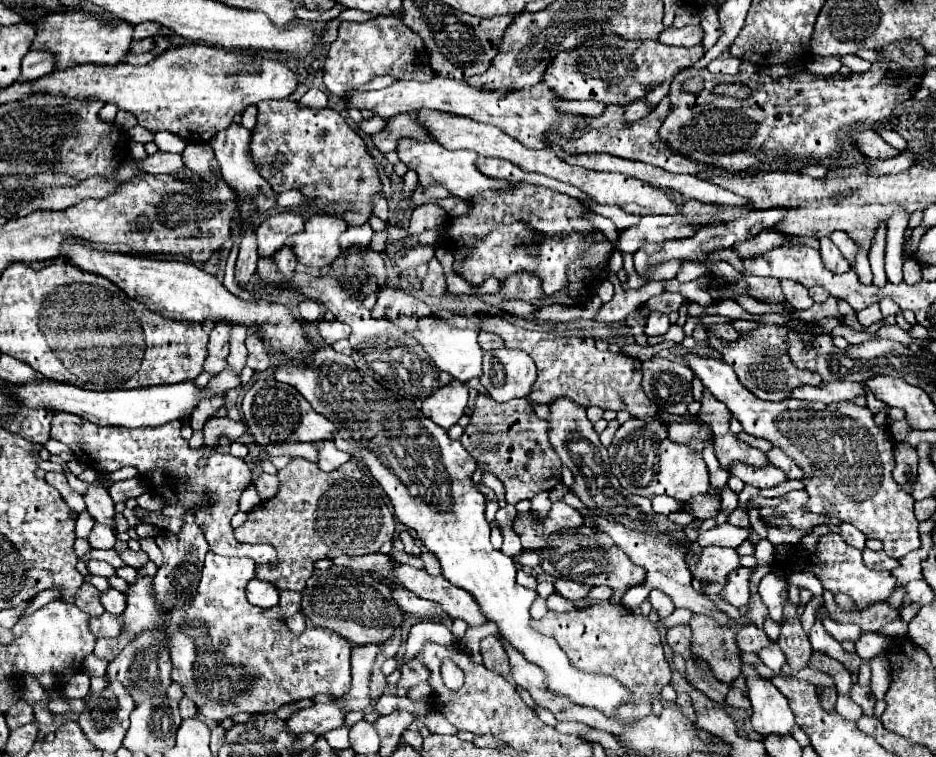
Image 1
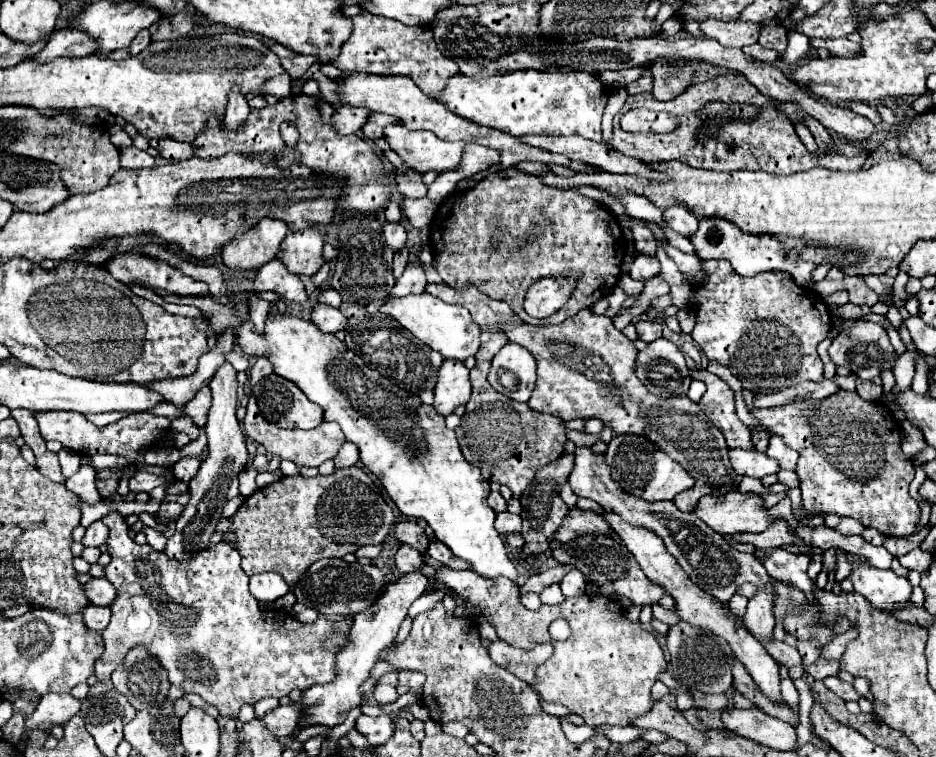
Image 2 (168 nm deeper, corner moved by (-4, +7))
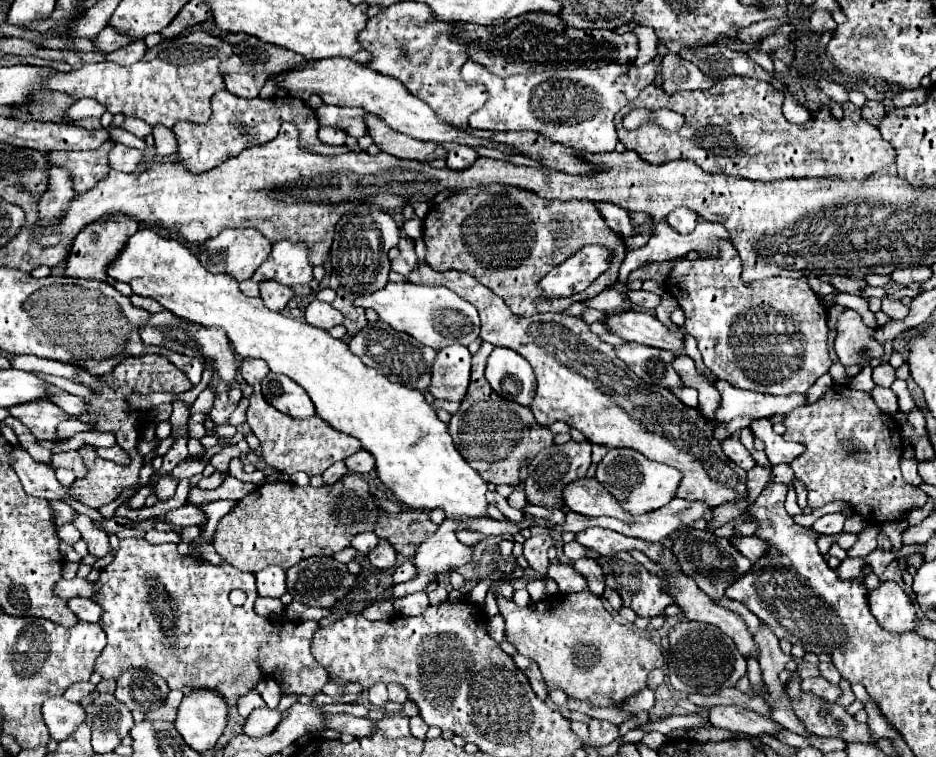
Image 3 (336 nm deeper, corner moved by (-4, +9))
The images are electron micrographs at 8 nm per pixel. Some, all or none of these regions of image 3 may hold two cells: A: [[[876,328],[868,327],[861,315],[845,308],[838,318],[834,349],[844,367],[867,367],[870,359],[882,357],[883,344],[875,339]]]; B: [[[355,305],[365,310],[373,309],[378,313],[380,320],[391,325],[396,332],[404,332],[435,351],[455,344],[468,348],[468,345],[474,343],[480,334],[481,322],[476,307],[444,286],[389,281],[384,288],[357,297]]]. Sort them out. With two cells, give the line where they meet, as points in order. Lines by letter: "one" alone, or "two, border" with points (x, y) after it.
A: one
B: one

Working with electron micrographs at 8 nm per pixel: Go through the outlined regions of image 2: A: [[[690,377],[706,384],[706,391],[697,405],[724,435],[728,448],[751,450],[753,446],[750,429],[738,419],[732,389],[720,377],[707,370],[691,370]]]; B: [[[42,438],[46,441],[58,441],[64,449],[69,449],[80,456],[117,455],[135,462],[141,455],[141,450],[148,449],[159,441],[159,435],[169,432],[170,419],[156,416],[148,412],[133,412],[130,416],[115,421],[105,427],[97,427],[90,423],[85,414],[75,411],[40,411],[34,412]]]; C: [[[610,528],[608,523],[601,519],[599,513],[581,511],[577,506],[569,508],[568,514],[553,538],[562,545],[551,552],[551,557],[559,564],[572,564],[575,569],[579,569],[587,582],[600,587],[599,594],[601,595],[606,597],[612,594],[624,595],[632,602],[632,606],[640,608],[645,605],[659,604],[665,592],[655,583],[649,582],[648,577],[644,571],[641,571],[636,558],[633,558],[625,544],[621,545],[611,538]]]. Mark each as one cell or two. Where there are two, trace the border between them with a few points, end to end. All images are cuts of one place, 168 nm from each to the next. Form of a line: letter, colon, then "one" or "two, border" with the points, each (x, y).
A: one
B: one
C: two, border (610, 537), (605, 535), (582, 535), (562, 544)

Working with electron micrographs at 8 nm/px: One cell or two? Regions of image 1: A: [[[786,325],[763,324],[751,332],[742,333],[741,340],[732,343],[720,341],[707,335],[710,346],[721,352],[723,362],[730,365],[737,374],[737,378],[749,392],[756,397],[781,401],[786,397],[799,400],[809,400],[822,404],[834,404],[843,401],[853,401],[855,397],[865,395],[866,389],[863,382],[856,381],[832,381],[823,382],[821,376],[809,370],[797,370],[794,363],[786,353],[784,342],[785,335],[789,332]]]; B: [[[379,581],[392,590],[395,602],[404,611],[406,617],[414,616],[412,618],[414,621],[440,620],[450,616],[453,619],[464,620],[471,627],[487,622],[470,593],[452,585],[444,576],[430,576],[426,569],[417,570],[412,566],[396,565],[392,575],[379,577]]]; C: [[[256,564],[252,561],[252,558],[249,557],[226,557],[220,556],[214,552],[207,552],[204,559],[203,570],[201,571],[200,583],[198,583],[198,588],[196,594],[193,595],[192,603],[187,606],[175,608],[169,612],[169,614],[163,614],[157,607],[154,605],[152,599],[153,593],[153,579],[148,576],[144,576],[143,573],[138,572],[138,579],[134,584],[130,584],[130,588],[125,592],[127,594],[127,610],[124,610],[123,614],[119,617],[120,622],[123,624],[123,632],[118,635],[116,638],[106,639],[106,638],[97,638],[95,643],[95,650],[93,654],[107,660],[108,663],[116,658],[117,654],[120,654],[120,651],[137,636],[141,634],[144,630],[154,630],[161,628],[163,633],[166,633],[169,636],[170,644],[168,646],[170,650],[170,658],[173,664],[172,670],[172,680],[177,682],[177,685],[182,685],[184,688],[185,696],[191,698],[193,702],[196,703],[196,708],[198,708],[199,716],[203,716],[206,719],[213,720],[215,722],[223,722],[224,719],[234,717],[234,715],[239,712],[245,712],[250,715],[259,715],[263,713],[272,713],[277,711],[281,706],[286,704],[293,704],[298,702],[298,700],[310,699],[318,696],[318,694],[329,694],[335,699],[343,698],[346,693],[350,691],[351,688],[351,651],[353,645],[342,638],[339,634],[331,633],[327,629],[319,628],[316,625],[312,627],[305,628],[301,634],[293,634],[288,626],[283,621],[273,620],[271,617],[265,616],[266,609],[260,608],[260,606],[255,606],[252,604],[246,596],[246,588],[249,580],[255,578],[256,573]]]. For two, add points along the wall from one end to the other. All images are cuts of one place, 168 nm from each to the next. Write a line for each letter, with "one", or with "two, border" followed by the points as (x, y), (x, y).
A: two, border (821, 382), (799, 385), (788, 396)
B: two, border (390, 588), (400, 586), (418, 597), (430, 599), (448, 615)
C: one

